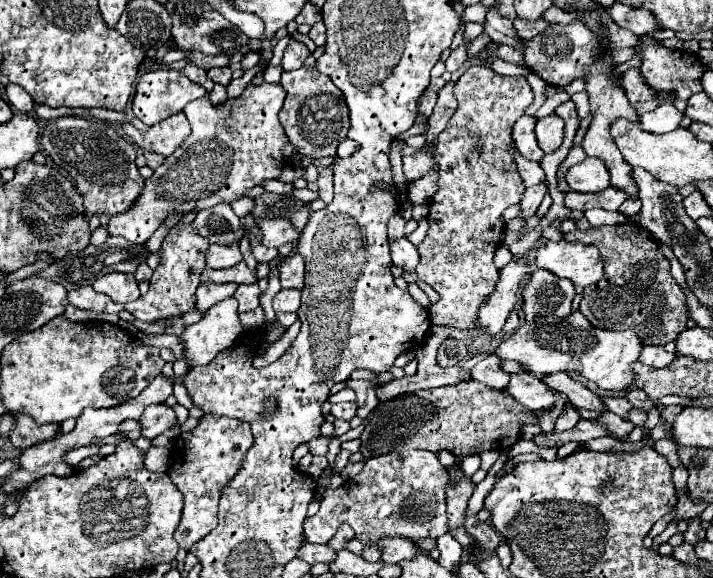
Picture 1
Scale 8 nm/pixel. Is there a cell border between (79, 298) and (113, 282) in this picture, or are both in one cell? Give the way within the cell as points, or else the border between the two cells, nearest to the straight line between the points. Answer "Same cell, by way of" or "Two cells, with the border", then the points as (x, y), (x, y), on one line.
Two cells, with the border (92, 286), (96, 291), (98, 291), (98, 293), (108, 295), (108, 297), (112, 298), (116, 303), (121, 303), (121, 306), (124, 306)

